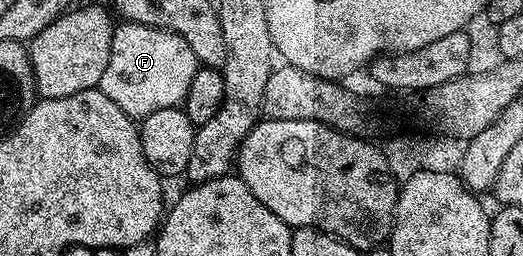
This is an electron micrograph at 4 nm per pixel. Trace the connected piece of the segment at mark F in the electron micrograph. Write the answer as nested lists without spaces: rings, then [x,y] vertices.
[[[124,21],[113,30],[110,61],[106,61],[106,73],[102,73],[98,89],[122,113],[134,121],[143,121],[150,113],[158,113],[158,109],[183,104],[197,66],[194,49],[182,37],[172,31]]]

